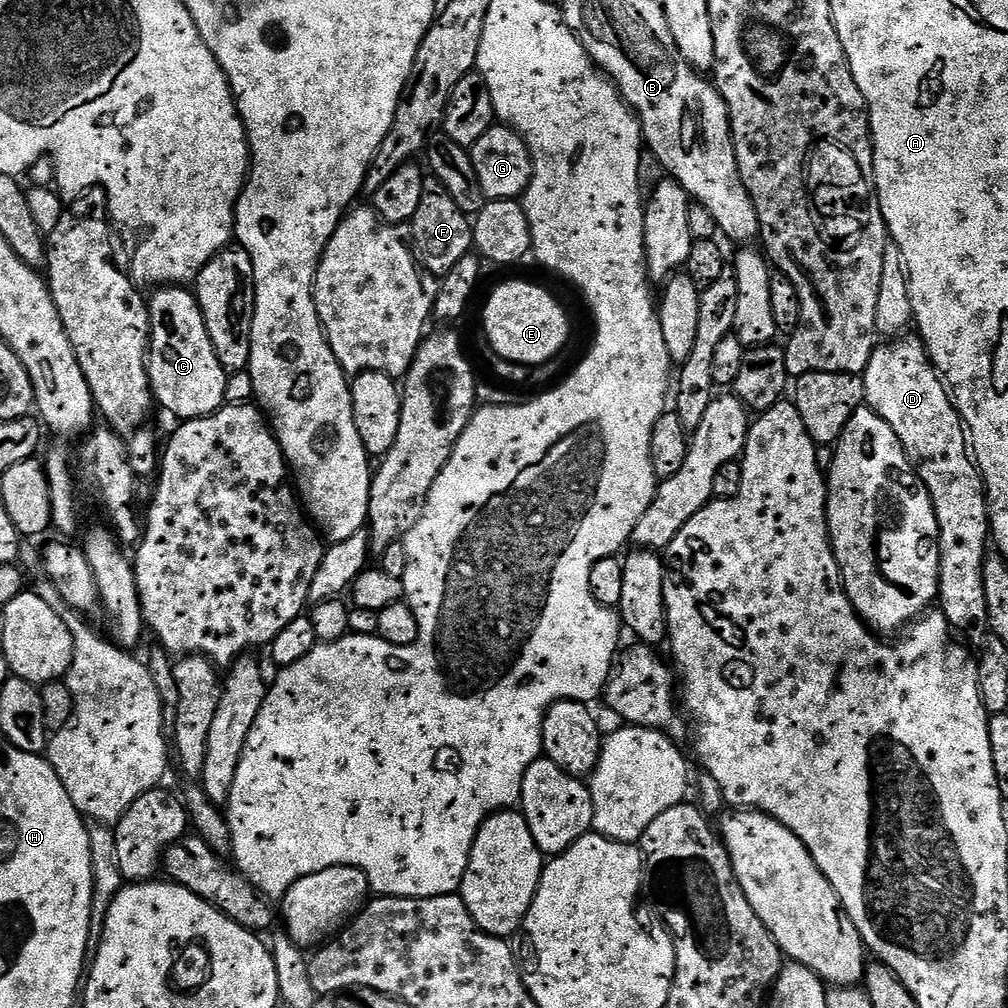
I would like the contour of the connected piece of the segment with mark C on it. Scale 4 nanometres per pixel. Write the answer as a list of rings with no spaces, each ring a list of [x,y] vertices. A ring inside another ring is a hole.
[[[160,286],[155,289],[156,292],[147,301],[148,317],[152,323],[152,338],[150,347],[148,349],[148,381],[152,384],[152,395],[155,403],[160,404],[172,416],[177,416],[177,421],[183,422],[185,420],[197,420],[203,416],[212,416],[215,412],[219,412],[221,408],[225,407],[224,395],[226,394],[226,382],[228,381],[229,373],[224,371],[222,362],[218,362],[218,354],[214,354],[214,342],[210,342],[210,334],[206,330],[206,322],[202,318],[202,310],[200,304],[196,300],[195,295],[187,287],[184,286]]]

